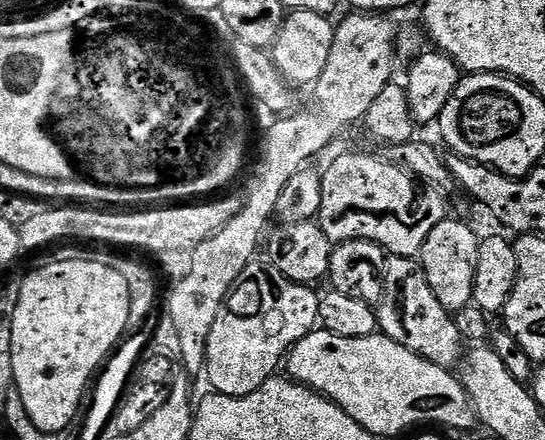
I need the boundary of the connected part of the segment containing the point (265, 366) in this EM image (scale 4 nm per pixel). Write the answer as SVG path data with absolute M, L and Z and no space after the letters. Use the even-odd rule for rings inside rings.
M254 262L248 264L239 274L228 294L224 308L215 318L215 326L211 326L211 334L207 338L205 351L204 375L209 375L209 384L218 396L246 396L259 386L274 379L277 367L282 367L287 353L294 344L299 343L309 332L318 327L319 306L318 293L313 293L312 287L297 284L289 280L271 262Z

